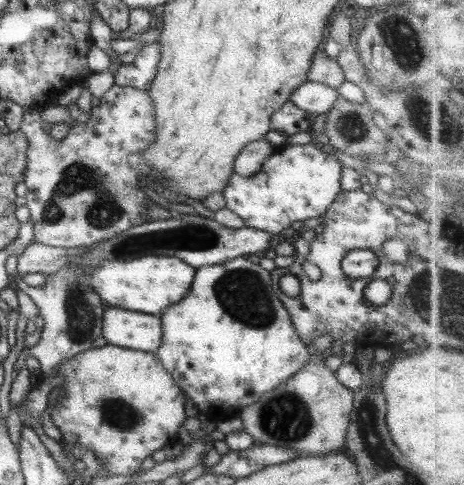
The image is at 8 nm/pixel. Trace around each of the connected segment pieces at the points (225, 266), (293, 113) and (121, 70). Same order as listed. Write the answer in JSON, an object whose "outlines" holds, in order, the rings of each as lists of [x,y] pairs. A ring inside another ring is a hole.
{"outlines":[[[[237,257],[226,260],[221,264],[196,268],[193,280],[189,286],[189,292],[187,292],[181,300],[177,300],[175,304],[169,305],[169,308],[161,310],[159,320],[161,321],[161,344],[159,344],[159,348],[154,352],[157,361],[161,363],[161,366],[166,372],[169,372],[171,379],[187,395],[187,398],[193,402],[194,408],[197,406],[201,417],[213,423],[237,418],[240,416],[243,407],[254,404],[264,392],[271,389],[276,390],[279,386],[285,384],[292,378],[293,373],[296,373],[301,367],[304,367],[310,362],[307,348],[301,343],[301,339],[299,339],[295,327],[291,324],[291,319],[289,319],[289,315],[287,315],[287,309],[283,307],[283,303],[278,299],[277,292],[273,290],[270,272],[258,264],[251,263],[246,257]]],[[[285,102],[276,112],[270,115],[269,123],[273,131],[283,133],[287,137],[310,130],[313,117],[311,114]]],[[[153,42],[153,44],[139,47],[131,63],[119,65],[113,76],[113,84],[146,91],[155,77],[160,58],[161,46],[159,43]]]]}

